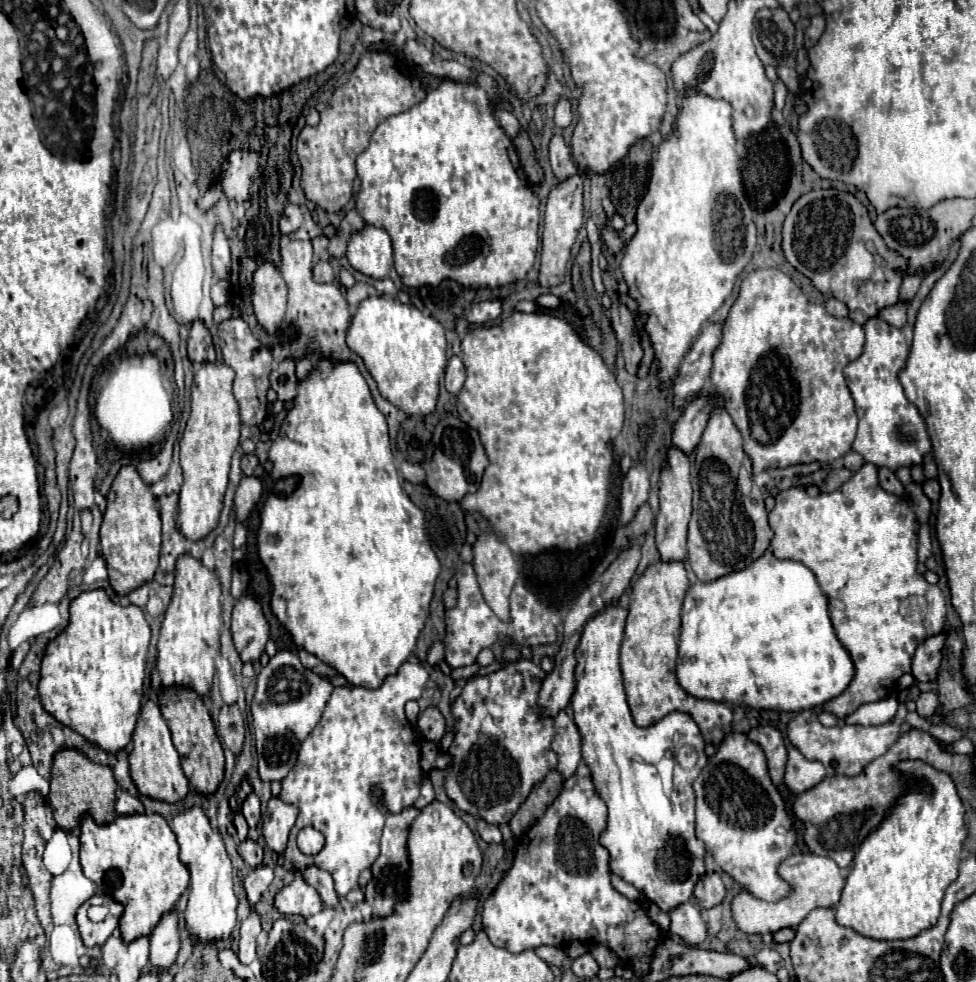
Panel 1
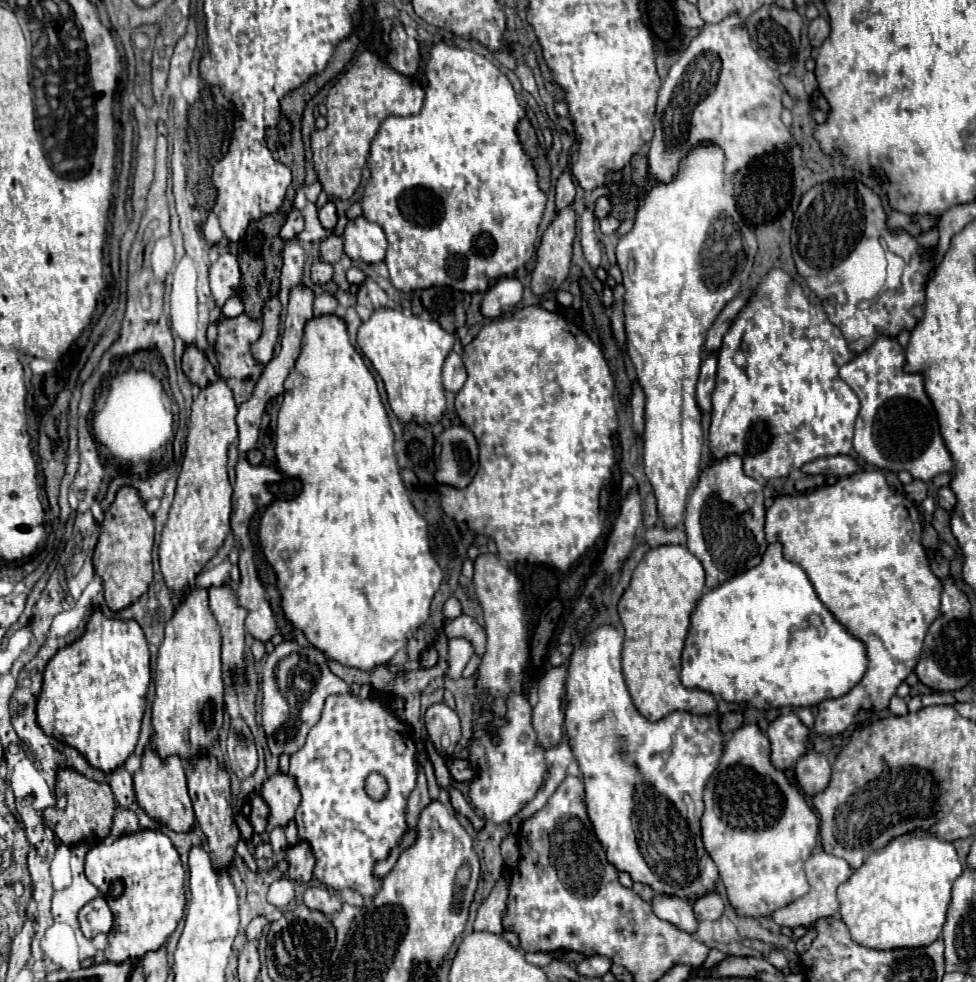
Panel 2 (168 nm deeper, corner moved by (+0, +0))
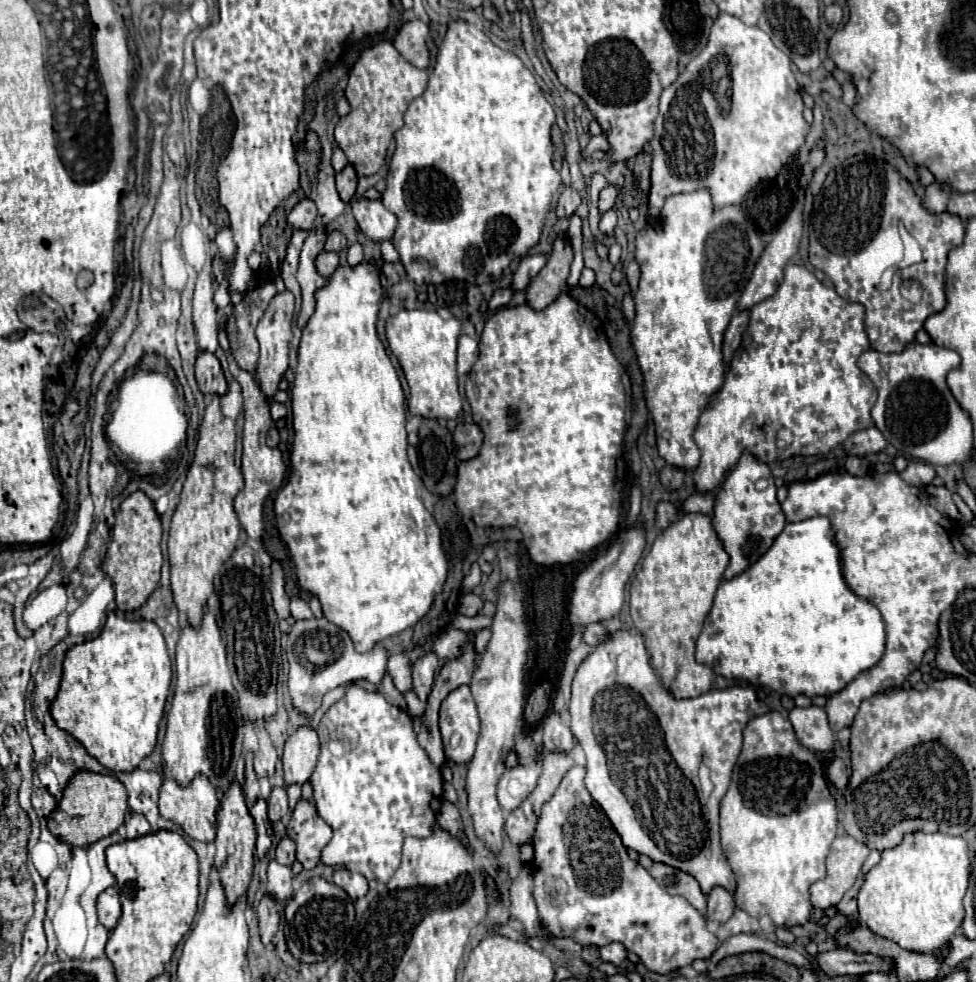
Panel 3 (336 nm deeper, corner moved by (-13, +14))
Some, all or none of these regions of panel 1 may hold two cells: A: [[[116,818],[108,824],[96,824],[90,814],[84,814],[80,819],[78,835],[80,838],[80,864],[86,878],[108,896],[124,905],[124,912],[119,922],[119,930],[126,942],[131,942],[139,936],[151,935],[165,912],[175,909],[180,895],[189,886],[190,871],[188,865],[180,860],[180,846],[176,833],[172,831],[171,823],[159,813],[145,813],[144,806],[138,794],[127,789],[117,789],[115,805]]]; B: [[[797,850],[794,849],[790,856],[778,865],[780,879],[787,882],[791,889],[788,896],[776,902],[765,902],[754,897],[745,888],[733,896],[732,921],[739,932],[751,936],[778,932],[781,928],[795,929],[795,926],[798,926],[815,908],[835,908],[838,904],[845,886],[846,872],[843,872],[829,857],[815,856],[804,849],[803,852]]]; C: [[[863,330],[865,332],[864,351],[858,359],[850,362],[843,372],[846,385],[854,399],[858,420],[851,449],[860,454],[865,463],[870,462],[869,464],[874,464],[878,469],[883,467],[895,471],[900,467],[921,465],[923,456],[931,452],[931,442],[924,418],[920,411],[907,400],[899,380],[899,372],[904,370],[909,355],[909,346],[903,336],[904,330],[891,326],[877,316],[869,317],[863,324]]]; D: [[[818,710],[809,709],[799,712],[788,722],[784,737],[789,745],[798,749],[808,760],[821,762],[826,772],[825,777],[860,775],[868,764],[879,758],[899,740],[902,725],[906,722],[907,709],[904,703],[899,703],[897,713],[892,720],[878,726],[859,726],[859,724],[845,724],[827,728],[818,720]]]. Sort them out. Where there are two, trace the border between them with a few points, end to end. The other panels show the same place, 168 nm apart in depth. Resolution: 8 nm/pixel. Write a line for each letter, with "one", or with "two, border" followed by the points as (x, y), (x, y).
A: two, border (144, 813), (129, 812), (117, 815)
B: one
C: one
D: one

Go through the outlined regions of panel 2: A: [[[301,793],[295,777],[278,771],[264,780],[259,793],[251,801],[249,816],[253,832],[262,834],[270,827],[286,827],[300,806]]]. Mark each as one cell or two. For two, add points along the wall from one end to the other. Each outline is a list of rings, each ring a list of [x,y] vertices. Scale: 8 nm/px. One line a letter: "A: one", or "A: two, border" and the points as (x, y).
A: two, border (259, 792), (269, 809), (267, 817), (269, 827)

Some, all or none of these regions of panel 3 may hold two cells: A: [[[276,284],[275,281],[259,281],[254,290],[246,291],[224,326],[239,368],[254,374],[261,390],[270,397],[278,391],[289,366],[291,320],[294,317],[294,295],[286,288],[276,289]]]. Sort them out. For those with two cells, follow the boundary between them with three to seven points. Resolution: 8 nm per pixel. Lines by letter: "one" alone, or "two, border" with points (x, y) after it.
A: two, border (279, 289), (256, 323), (254, 334), (259, 347), (259, 355), (254, 373)

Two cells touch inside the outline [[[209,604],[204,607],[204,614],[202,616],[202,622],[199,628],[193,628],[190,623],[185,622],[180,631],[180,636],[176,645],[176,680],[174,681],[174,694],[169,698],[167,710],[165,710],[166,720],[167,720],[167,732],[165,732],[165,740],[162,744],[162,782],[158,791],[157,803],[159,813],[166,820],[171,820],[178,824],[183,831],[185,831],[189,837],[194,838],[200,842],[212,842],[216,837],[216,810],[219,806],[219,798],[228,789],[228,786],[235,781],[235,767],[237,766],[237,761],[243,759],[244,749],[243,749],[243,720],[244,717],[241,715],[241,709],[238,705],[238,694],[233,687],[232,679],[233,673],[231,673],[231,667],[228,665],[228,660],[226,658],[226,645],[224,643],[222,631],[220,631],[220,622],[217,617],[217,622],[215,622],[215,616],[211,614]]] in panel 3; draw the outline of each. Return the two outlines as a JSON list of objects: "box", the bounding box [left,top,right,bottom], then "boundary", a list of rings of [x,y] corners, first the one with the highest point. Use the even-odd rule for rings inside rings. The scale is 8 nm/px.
[{"box":[162,604,244,797],"boundary":[[[206,604],[204,607],[204,614],[202,616],[202,622],[199,628],[193,628],[190,623],[185,622],[180,631],[180,636],[176,645],[176,680],[174,681],[174,694],[169,698],[167,710],[165,710],[166,720],[167,720],[167,732],[165,732],[165,740],[162,744],[162,773],[164,777],[174,778],[176,782],[179,782],[181,786],[187,786],[191,783],[192,778],[196,777],[197,774],[205,774],[205,777],[208,778],[211,785],[215,788],[216,795],[222,797],[225,792],[225,789],[228,789],[228,786],[235,781],[235,767],[237,766],[237,761],[243,759],[244,749],[243,749],[243,720],[244,717],[241,715],[241,709],[238,705],[238,694],[233,687],[232,679],[233,673],[231,673],[231,667],[228,665],[228,660],[226,658],[226,645],[224,643],[222,631],[220,631],[220,622],[217,617],[217,622],[215,622],[215,616],[211,614],[209,604]]]},{"box":[157,774,219,842],"boundary":[[[197,774],[187,786],[181,786],[174,778],[162,777],[157,797],[159,813],[166,820],[178,824],[189,837],[200,842],[212,842],[216,837],[216,810],[219,797],[205,774]]]}]

